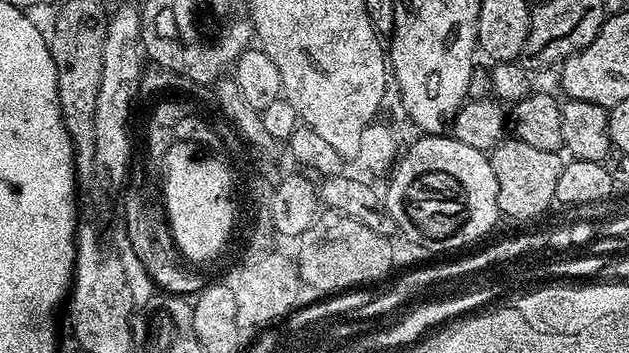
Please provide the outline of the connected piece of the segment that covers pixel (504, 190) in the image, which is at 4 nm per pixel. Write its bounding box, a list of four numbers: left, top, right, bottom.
[489,139,565,223]

